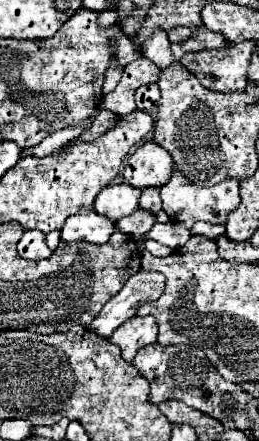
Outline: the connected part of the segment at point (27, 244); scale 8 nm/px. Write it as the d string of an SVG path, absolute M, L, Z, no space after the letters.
M28 230L18 242L18 254L22 258L48 258L52 250L47 246L45 235L42 232Z

